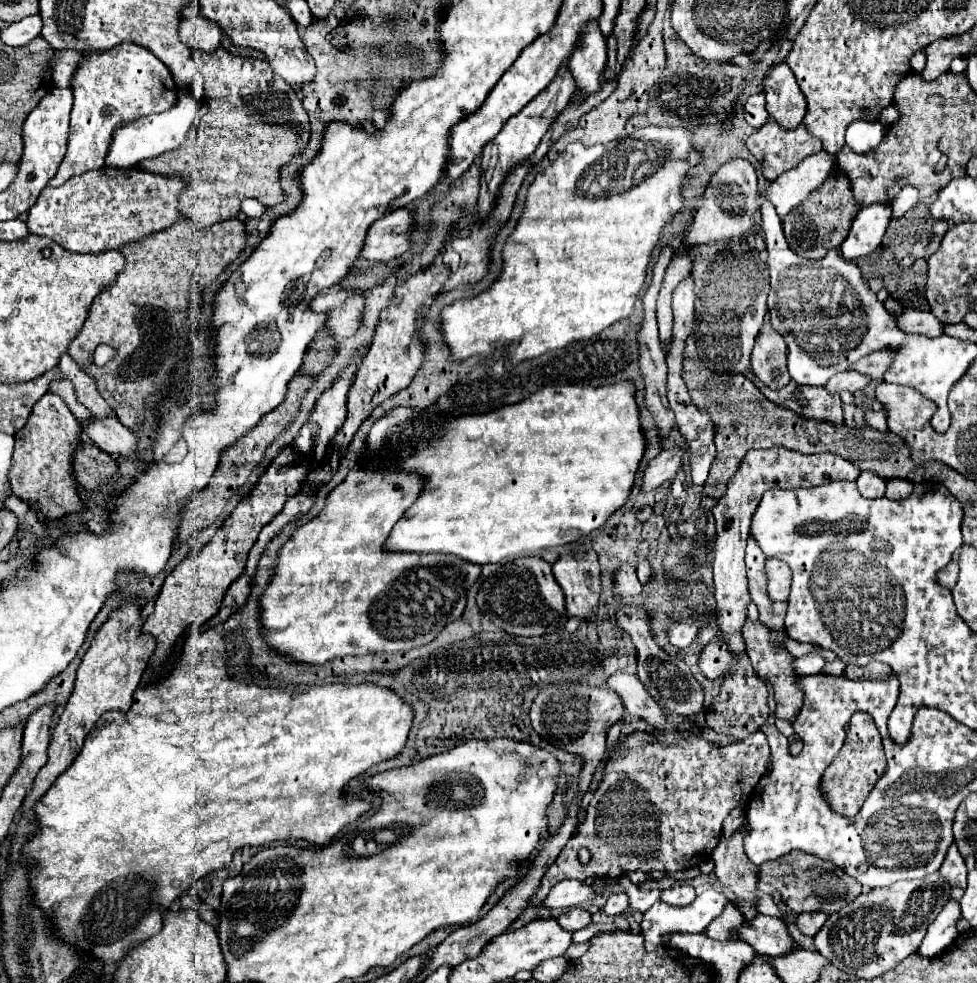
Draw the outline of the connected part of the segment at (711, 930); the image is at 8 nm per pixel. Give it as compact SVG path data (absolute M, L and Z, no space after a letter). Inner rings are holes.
M730 902L726 906L726 910L712 920L712 924L704 930L704 934L712 940L736 940L736 928L740 928L740 924L744 924L744 916L738 912L738 908Z

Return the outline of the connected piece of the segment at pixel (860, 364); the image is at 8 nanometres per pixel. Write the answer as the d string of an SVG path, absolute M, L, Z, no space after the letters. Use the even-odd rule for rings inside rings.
M884 348L880 352L872 352L872 354L860 358L856 364L850 366L850 370L856 370L856 372L872 376L874 380L880 380L892 366L892 360L894 360L892 348Z

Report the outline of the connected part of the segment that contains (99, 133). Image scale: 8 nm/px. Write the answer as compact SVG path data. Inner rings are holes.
M120 44L100 54L84 54L84 62L72 78L72 92L74 108L70 116L68 152L56 176L48 182L50 186L62 186L72 176L104 166L104 158L116 128L136 118L164 112L178 100L178 90L170 70L152 52L136 44Z

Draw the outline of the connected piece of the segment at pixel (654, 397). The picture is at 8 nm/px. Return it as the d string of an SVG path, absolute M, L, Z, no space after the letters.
M666 248L662 250L656 266L654 266L654 276L652 276L652 286L648 288L648 292L644 294L644 324L642 324L642 330L638 334L638 342L640 342L640 372L642 372L642 378L646 382L646 408L654 414L656 418L656 424L660 428L660 434L662 438L670 432L670 428L674 426L674 416L672 416L672 408L668 404L668 396L666 396L666 380L668 380L668 366L666 366L666 352L662 350L662 344L658 340L658 326L656 326L656 298L658 298L658 288L660 288L660 282L662 282L662 276L664 276L664 270L668 266L668 262L672 260L672 248Z

